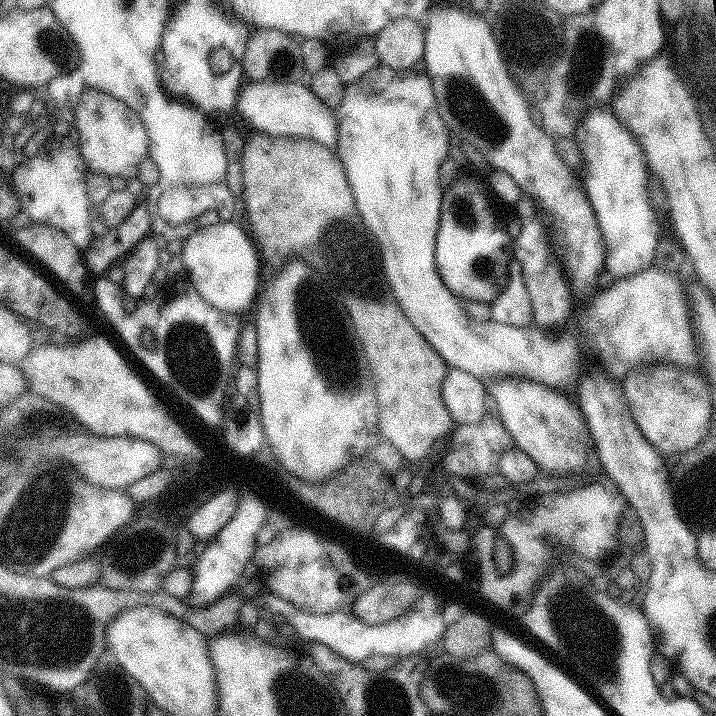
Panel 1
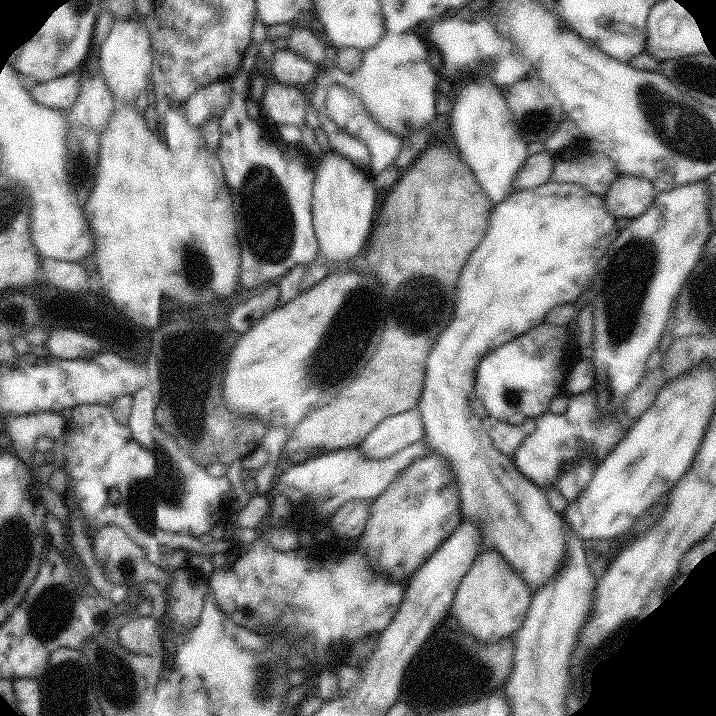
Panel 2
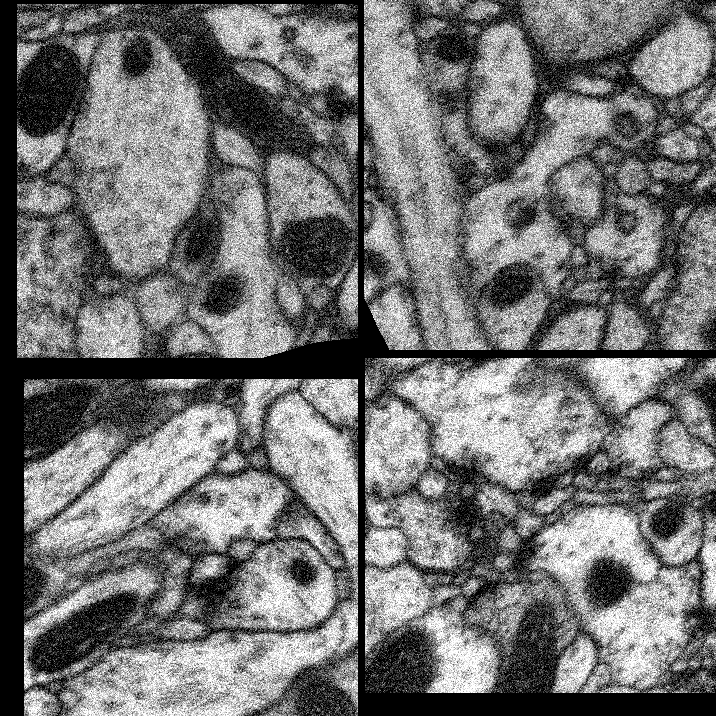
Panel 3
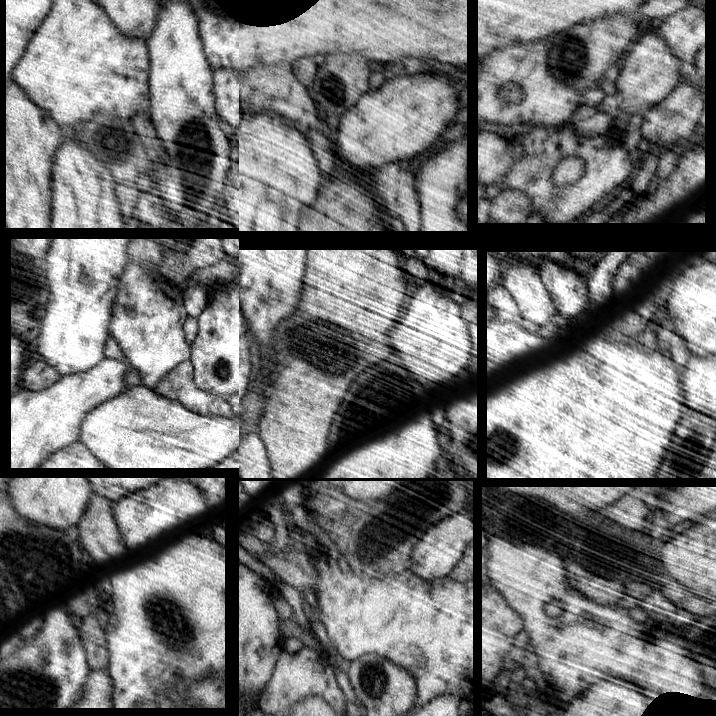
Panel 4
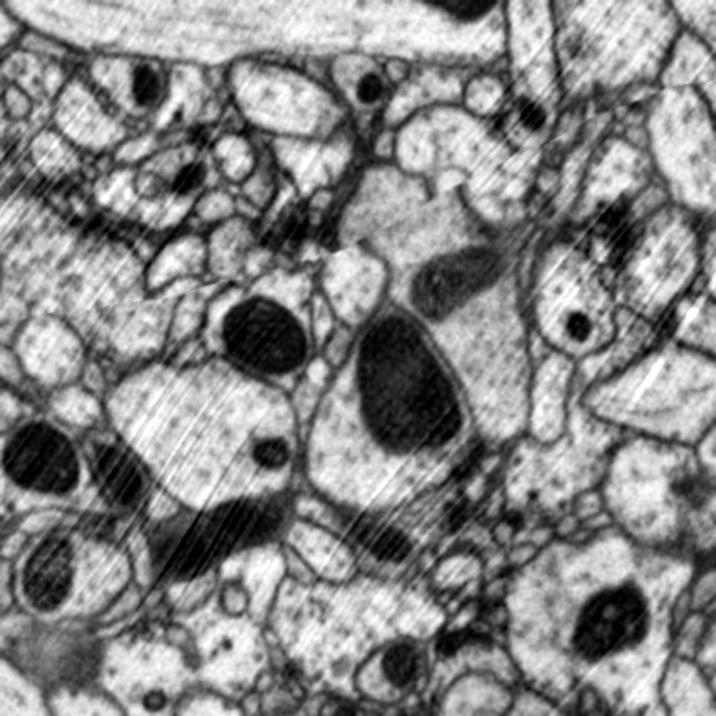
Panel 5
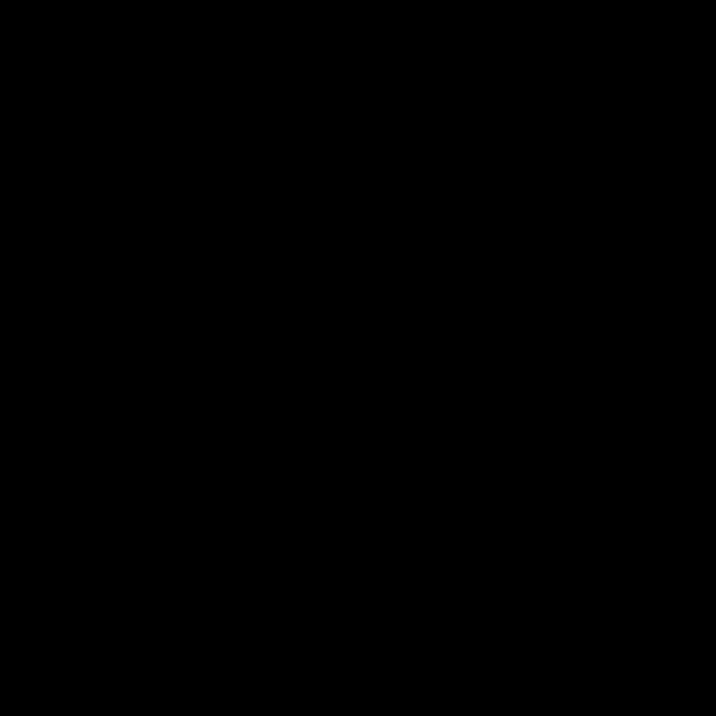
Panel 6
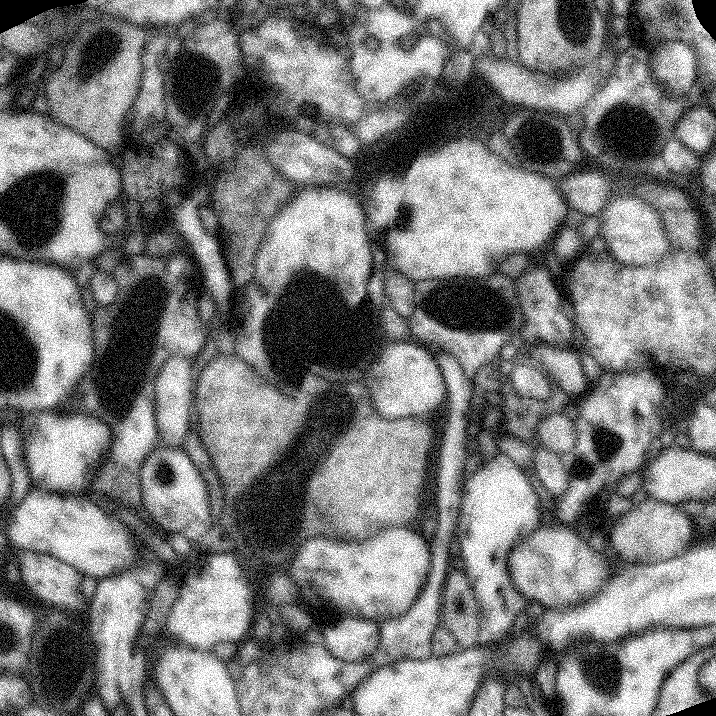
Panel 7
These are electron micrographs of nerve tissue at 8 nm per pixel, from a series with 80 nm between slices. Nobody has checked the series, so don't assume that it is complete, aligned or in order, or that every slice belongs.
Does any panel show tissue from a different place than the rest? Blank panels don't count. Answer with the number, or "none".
none

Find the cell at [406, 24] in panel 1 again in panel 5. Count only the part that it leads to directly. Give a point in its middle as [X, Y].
[486, 92]

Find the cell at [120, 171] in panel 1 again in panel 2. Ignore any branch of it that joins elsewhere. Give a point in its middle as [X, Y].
[348, 9]

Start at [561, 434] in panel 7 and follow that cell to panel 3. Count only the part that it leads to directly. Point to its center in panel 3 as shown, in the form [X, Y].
[633, 177]

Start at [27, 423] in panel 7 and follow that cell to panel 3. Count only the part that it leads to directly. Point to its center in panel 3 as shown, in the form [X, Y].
[128, 708]

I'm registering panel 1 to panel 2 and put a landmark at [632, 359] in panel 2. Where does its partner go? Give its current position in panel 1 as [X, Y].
[526, 138]

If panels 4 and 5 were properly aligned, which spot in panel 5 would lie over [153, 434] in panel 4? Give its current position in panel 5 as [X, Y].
[663, 384]

